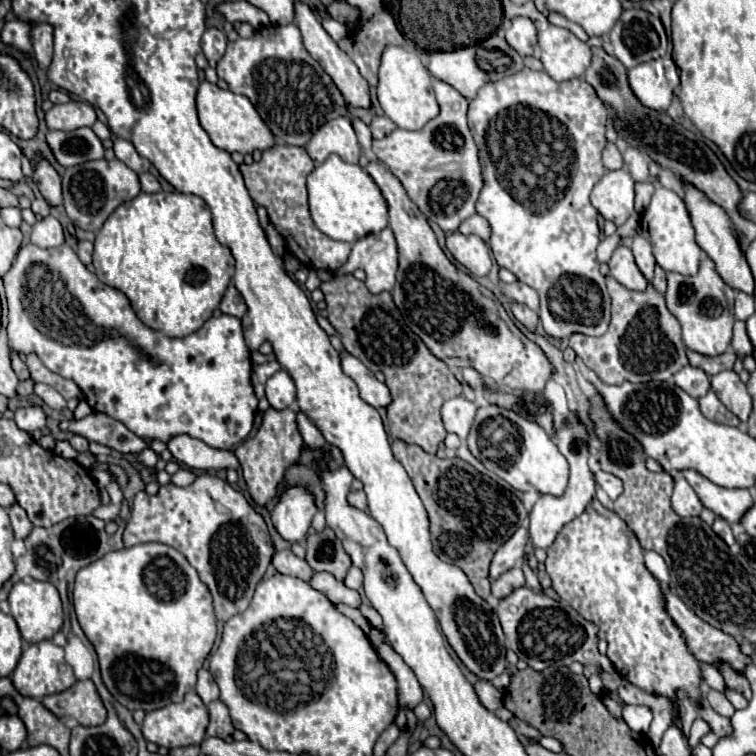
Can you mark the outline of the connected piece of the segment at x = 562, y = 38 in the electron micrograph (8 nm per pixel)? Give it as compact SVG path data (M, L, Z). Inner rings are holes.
M550 25L548 29L538 33L538 45L544 71L554 81L568 81L582 77L590 65L592 53L588 43L582 43L568 29Z

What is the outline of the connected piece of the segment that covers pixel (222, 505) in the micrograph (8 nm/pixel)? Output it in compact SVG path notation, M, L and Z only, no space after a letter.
M210 473L198 475L188 487L162 485L158 495L140 491L134 497L124 531L126 547L138 543L164 543L178 549L208 585L220 621L228 621L248 609L256 585L262 581L274 553L264 519L244 495Z

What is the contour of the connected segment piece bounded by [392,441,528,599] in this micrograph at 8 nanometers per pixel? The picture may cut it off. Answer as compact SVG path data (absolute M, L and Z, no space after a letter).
M394 441L392 453L406 467L430 515L434 553L442 561L458 565L468 575L476 593L486 599L490 595L488 567L496 549L504 545L528 519L528 511L524 509L522 501L512 489L488 475L482 475L462 459L438 459L418 445L408 445L404 441Z

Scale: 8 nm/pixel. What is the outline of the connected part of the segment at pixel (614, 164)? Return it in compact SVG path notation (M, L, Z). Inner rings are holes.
M610 141L606 143L606 149L602 151L602 159L604 159L606 169L622 169L624 167L624 161L622 161L622 155L620 155L618 147Z

